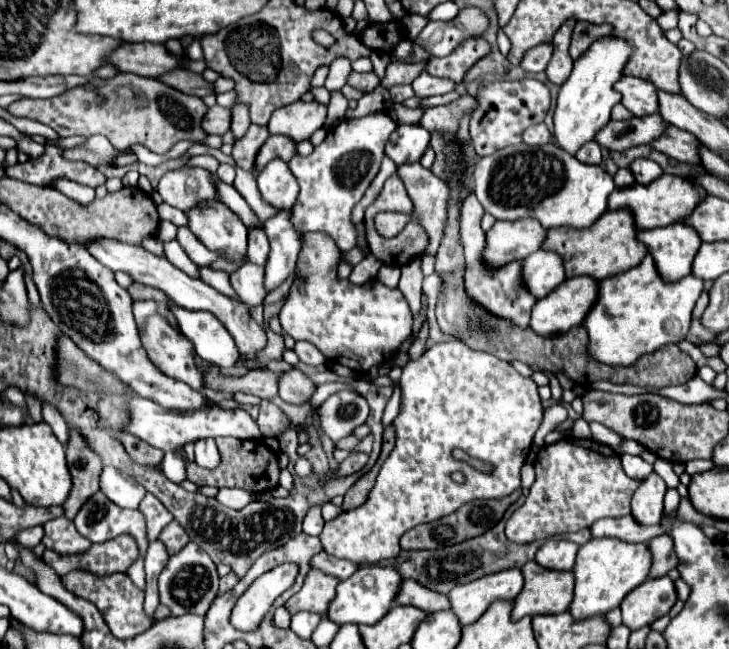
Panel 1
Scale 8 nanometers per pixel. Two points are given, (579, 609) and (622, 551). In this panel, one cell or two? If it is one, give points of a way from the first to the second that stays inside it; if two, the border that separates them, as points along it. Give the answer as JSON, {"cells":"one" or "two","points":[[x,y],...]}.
{"cells":"one","points":[[584,607],[608,564]]}

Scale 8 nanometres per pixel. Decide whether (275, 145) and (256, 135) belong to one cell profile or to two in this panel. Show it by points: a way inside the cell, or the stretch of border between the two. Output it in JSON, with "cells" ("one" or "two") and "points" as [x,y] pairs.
{"cells":"two","points":[[254,173],[256,154],[258,154],[262,144],[269,138],[269,135]]}

